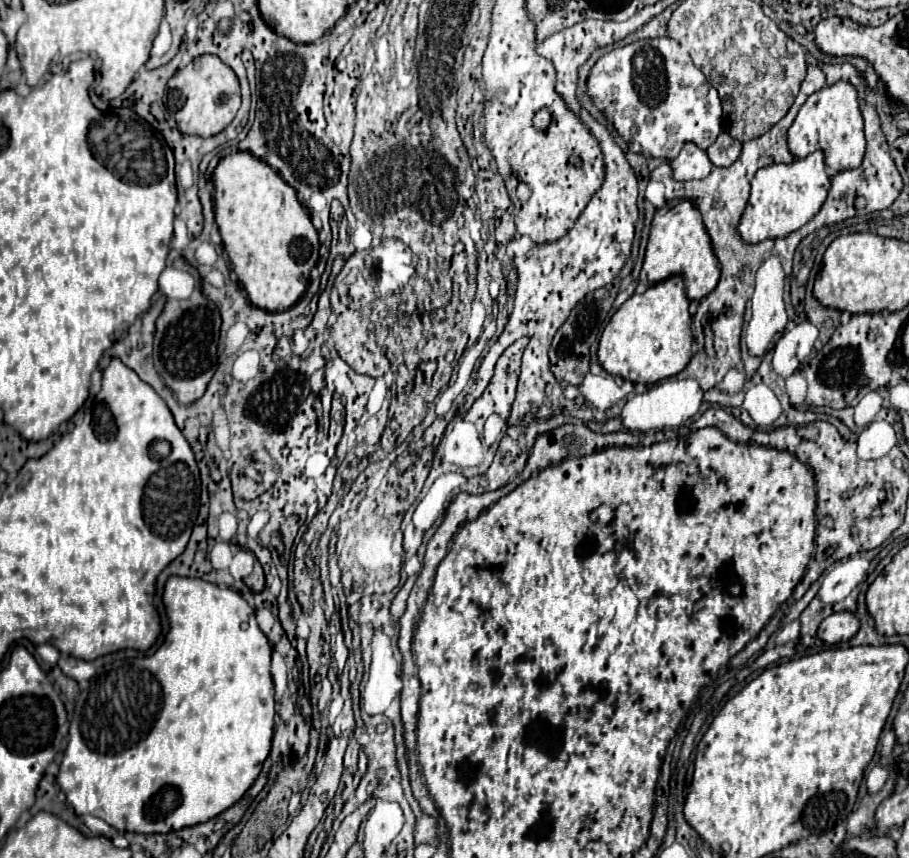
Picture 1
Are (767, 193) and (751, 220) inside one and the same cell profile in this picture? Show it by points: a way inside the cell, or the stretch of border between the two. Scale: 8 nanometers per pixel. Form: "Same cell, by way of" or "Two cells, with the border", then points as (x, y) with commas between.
Same cell, by way of (764, 207)

